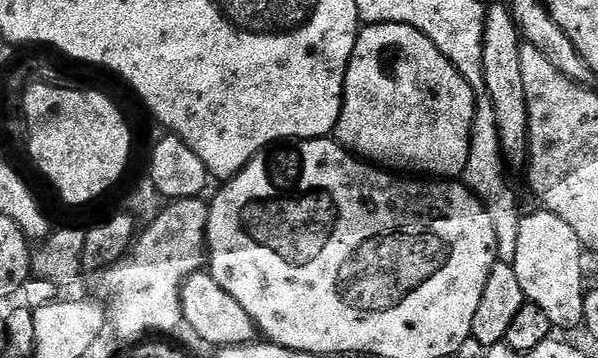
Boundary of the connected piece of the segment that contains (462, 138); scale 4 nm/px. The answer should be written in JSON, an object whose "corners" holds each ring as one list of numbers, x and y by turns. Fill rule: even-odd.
{"corners":[[396,22,367,24,359,31,359,39,347,65,343,107,333,137,352,154,380,168,455,180,462,175,469,160,476,97,465,76,420,30]]}

